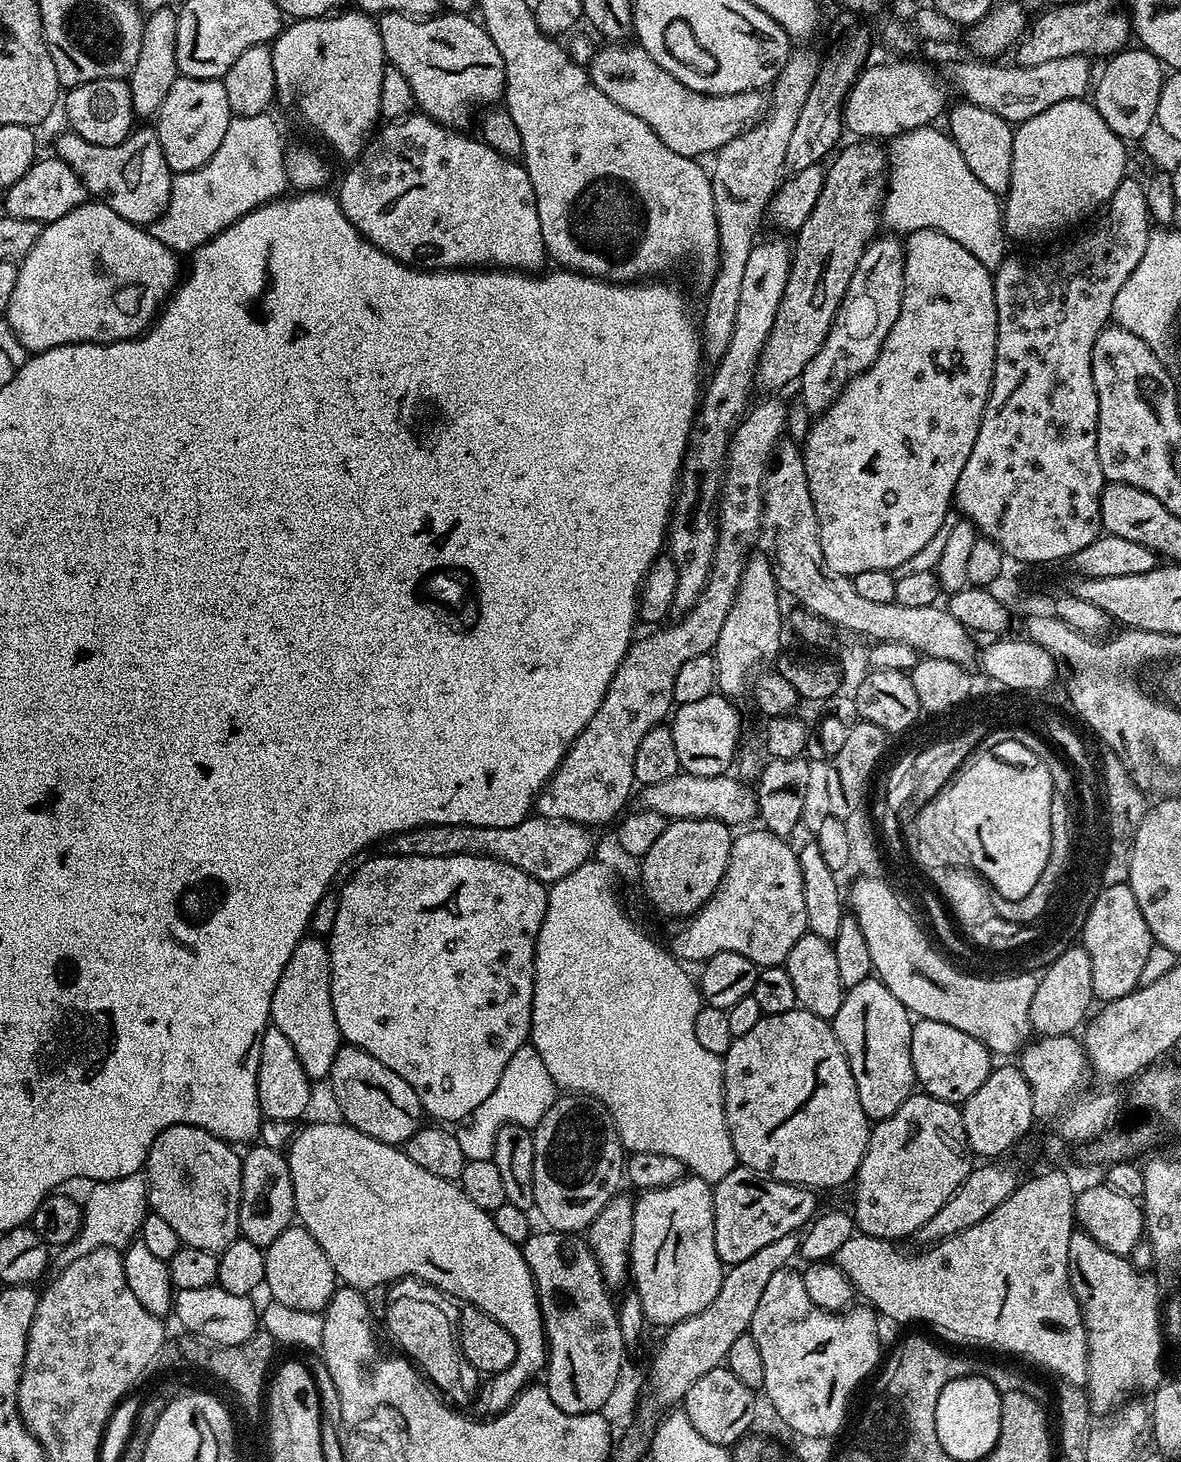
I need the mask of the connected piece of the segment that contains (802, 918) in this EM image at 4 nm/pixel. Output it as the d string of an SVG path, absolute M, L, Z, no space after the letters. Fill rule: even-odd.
M759 830L760 832L744 832L735 837L732 841L732 849L730 850L730 862L726 866L726 874L722 874L722 882L718 886L718 890L700 907L700 910L693 916L687 917L683 921L684 929L673 938L670 943L670 951L677 960L681 962L689 962L688 960L697 960L703 962L711 958L719 952L733 952L734 954L742 954L746 958L750 958L758 966L780 966L787 961L790 950L794 950L794 942L798 942L798 938L802 938L804 933L808 931L808 923L806 922L806 905L804 905L802 895L802 870L800 869L800 857L795 847L788 845L789 841L782 836L776 836L767 830Z

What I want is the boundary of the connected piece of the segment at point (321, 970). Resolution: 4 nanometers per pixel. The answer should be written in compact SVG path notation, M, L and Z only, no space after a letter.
M315 934L305 935L304 939L298 942L298 946L294 946L294 954L290 954L290 962L286 962L286 970L282 970L282 978L278 978L278 986L274 986L274 998L270 1002L271 1027L282 1030L282 1034L290 1038L290 1046L294 1046L298 1062L302 1062L302 1070L306 1070L309 1080L313 1082L327 1081L334 1066L334 1058L342 1046L338 1022L334 1018L334 1006L330 994L331 981L332 963L327 943Z

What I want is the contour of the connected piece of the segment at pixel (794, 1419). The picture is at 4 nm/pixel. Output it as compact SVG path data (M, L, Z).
M791 1267L779 1268L771 1276L770 1282L766 1282L766 1290L762 1290L762 1298L758 1298L758 1310L754 1310L750 1335L762 1350L762 1367L766 1369L763 1391L768 1392L768 1400L772 1403L777 1418L790 1431L797 1432L797 1437L832 1438L844 1424L852 1391L875 1370L876 1363L877 1368L881 1363L881 1321L877 1313L868 1306L852 1306L838 1312L828 1312L820 1308L810 1302L803 1275L799 1271L792 1271Z

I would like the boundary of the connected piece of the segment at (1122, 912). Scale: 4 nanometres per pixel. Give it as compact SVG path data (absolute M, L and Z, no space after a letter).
M1109 884L1102 887L1092 900L1082 929L1082 947L1086 954L1090 954L1090 970L1094 970L1093 997L1100 1002L1117 1000L1141 987L1139 979L1153 945L1150 926L1143 918L1129 885Z

